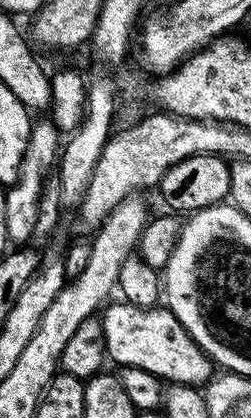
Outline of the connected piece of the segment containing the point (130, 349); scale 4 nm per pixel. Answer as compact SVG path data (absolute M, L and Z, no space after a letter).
M110 303L104 309L105 316L100 317L104 351L117 366L141 368L154 378L190 386L204 385L214 375L213 361L197 345L197 341L190 338L179 318L175 318L168 307L141 308L138 304L120 303Z

